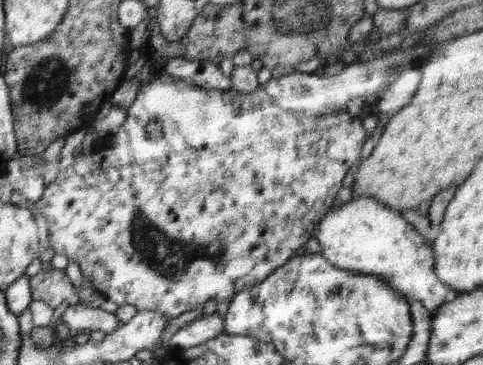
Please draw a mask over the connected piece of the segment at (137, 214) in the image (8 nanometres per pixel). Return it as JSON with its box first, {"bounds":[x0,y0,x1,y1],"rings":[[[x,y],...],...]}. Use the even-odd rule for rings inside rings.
{"bounds":[35,74,368,319],"rings":[[[167,74],[162,75],[160,79],[154,79],[148,82],[148,85],[144,83],[144,87],[139,88],[135,101],[128,107],[125,123],[122,123],[117,133],[100,139],[97,150],[88,155],[79,155],[78,161],[68,166],[64,173],[60,172],[55,181],[45,186],[42,198],[35,205],[40,215],[48,221],[50,247],[55,253],[67,255],[68,261],[76,261],[82,275],[92,278],[93,289],[119,306],[134,305],[139,310],[158,311],[174,319],[201,303],[220,303],[227,299],[231,301],[239,291],[266,279],[270,273],[284,265],[294,252],[302,252],[306,241],[314,236],[320,219],[333,207],[333,201],[342,187],[348,169],[360,157],[360,150],[368,138],[360,118],[346,117],[348,113],[332,117],[332,112],[329,112],[328,117],[320,117],[320,121],[326,119],[328,123],[334,119],[334,125],[308,133],[304,131],[306,119],[300,121],[293,112],[292,115],[282,113],[262,87],[250,94],[232,89],[206,90],[177,78],[170,79]],[[150,121],[162,124],[162,137],[158,141],[148,140],[146,126]]]}

